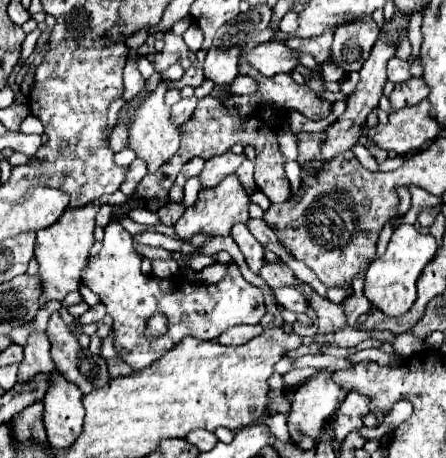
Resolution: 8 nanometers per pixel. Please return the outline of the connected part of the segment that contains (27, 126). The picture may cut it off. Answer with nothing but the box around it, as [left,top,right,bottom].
[20,117,42,135]

